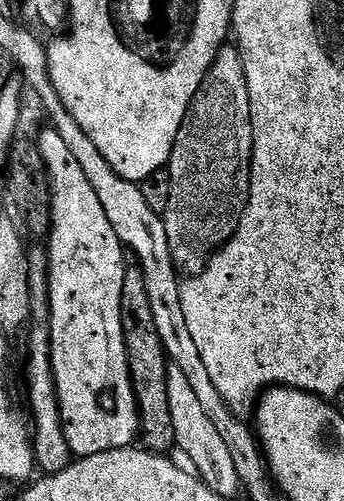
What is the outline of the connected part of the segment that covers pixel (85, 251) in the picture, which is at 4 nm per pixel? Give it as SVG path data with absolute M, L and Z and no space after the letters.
M46 127L39 137L36 137L36 144L40 155L46 164L46 173L50 177L50 231L48 234L48 276L50 278L50 358L52 359L52 371L54 372L54 382L58 392L58 402L60 403L60 415L62 416L62 426L64 435L68 439L68 447L75 458L87 457L88 455L100 455L104 451L113 449L129 449L139 440L140 430L138 428L138 404L136 395L132 387L130 378L130 364L126 354L126 344L124 343L124 327L120 319L120 299L124 291L124 275L128 264L127 254L124 252L122 240L112 231L112 223L108 223L108 216L104 213L104 207L100 205L96 191L92 189L92 184L88 183L88 176L84 175L84 170L77 163L76 157L72 155L71 149L64 143L56 130Z

